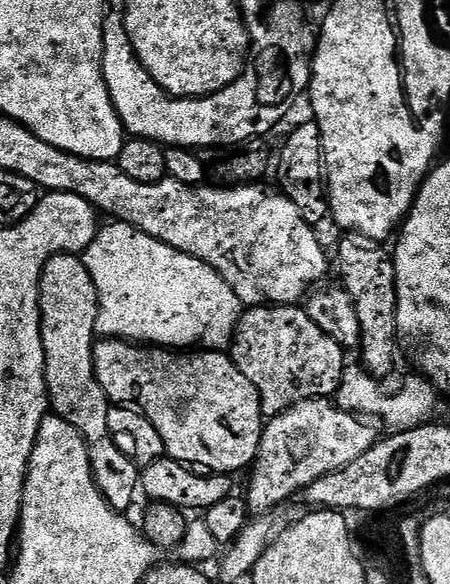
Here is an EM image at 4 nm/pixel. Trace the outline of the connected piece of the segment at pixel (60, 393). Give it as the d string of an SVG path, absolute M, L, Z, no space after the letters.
M57 254L43 268L41 277L41 335L43 336L43 352L45 353L45 379L49 389L49 405L52 413L58 414L67 424L71 424L89 445L89 458L93 462L93 479L101 489L101 495L118 512L129 512L133 501L137 498L137 467L131 459L123 456L113 443L109 431L109 412L111 403L109 397L99 388L99 380L93 367L93 347L97 333L97 313L99 300L97 291L93 289L91 272L87 272L84 261L75 254Z

